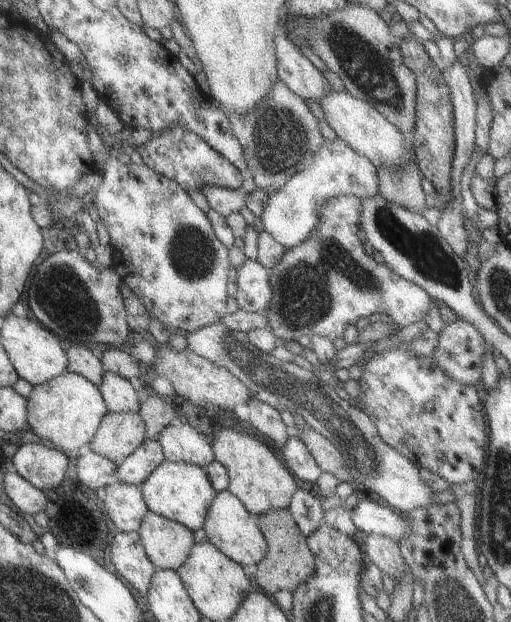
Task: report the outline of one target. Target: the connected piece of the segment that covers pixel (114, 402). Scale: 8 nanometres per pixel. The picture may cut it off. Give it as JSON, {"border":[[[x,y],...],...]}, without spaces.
{"border":[[[107,371],[98,387],[108,411],[137,413],[140,409],[142,398],[136,382]]]}

